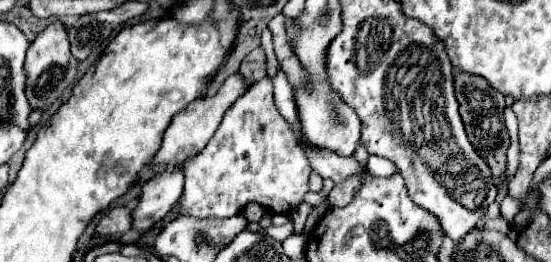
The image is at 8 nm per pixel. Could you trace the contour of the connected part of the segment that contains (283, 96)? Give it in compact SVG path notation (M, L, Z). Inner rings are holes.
M279 71L277 77L273 79L273 87L275 87L275 107L277 107L279 113L285 117L285 121L297 131L297 129L299 129L299 123L297 123L293 87L289 85L287 77L283 75L283 71Z

